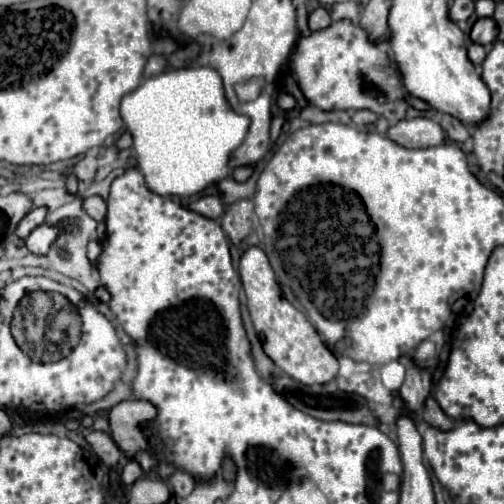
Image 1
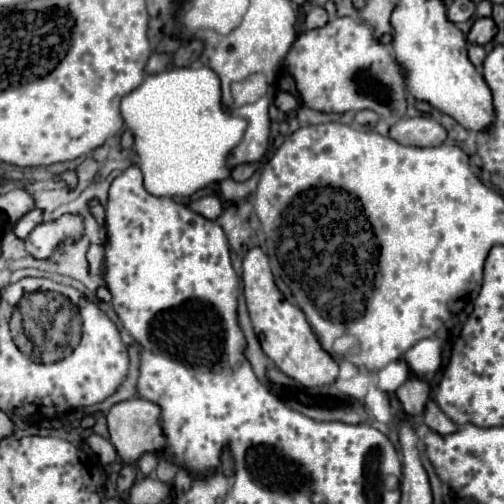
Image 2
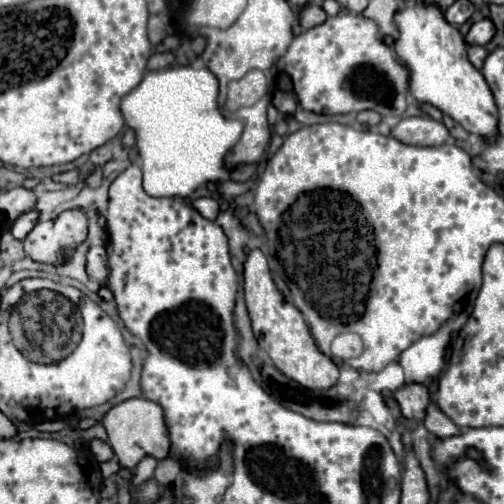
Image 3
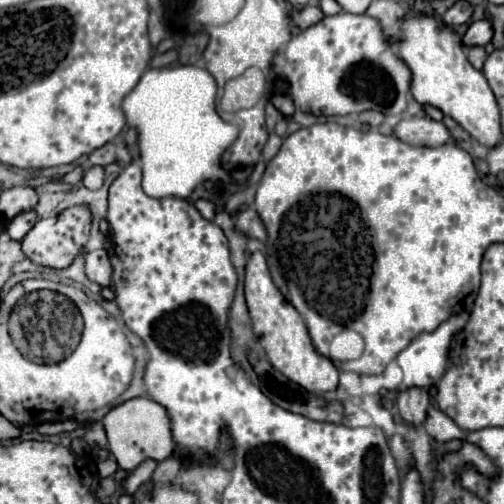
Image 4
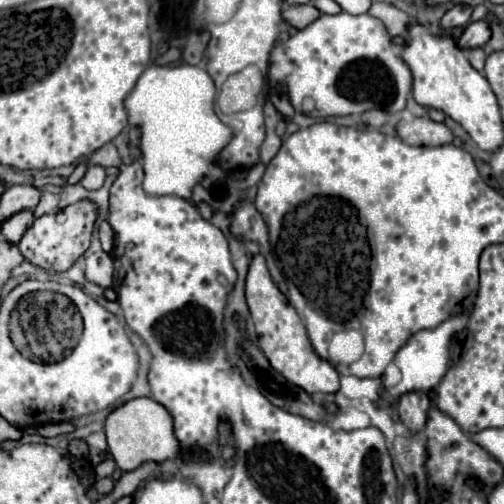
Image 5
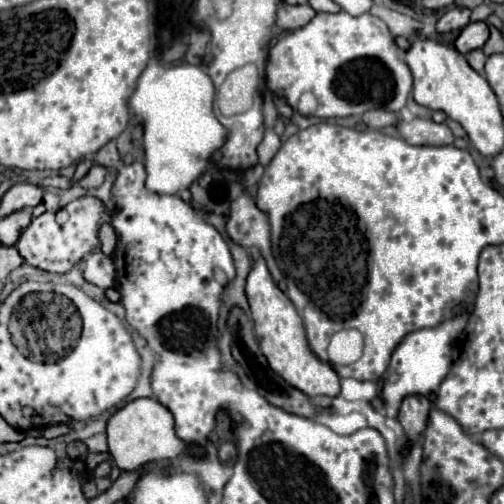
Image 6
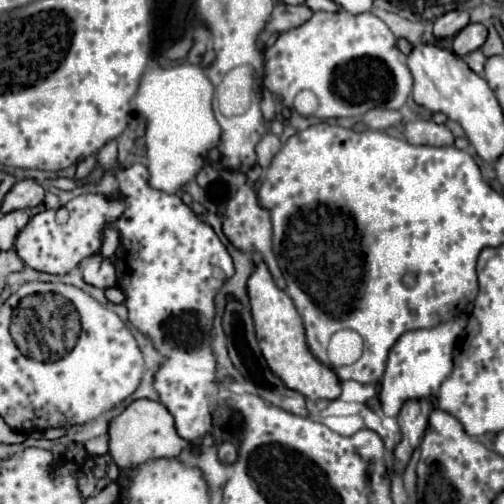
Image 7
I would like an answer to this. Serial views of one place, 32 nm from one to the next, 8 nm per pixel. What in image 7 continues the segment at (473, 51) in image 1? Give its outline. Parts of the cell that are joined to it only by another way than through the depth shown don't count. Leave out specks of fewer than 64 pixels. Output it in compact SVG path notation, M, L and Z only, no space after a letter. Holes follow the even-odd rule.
M474 50L470 54L464 56L466 64L476 72L476 74L482 74L484 72L484 64L486 64L486 56L482 54L482 50Z

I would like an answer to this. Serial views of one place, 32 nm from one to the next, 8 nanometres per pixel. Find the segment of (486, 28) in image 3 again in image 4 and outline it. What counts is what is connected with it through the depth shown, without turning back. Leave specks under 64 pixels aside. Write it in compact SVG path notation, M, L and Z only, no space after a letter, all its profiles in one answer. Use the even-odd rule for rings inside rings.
M484 18L484 20L478 20L478 22L470 24L470 28L464 34L462 42L466 46L486 46L492 40L492 34L494 34L492 24L490 24L490 20Z

